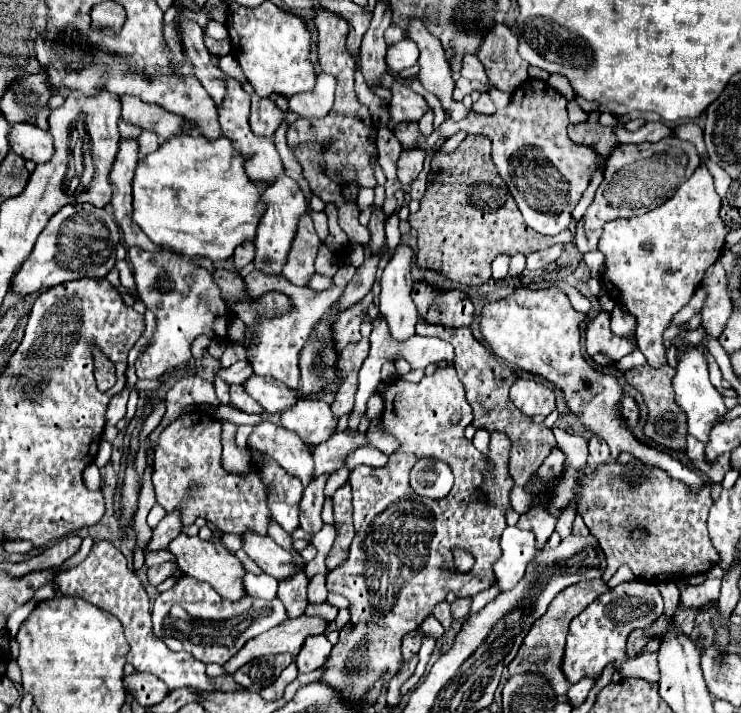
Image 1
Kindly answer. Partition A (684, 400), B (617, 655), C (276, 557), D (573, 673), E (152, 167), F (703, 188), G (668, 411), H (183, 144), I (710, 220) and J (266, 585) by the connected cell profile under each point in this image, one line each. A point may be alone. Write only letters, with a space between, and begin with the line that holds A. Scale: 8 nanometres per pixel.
A
B D
C
E H
F I
G
J

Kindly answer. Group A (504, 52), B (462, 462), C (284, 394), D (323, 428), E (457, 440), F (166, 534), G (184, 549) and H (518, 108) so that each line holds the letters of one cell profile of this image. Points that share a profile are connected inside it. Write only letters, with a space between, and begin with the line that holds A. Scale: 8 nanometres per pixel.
A
B E
C
D
F
G
H

